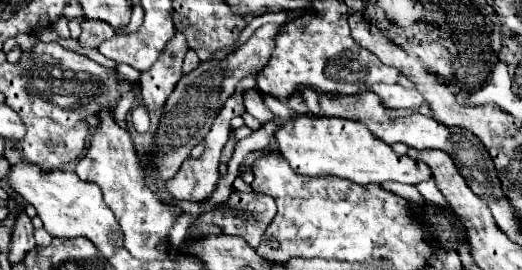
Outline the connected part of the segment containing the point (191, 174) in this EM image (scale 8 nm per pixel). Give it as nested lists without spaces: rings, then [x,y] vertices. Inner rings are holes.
[[[248,75],[244,77],[240,83],[238,83],[238,89],[236,93],[226,101],[226,105],[220,109],[210,133],[204,137],[204,153],[198,157],[198,159],[186,159],[180,167],[180,171],[166,183],[166,191],[174,197],[174,199],[186,199],[186,201],[202,201],[204,197],[210,197],[216,189],[216,183],[220,179],[218,175],[218,165],[220,165],[220,151],[222,147],[226,145],[228,141],[228,135],[230,135],[230,119],[234,115],[244,115],[244,103],[242,103],[242,93],[246,89],[254,89],[256,87],[256,81],[254,81],[256,75]],[[202,197],[202,199],[200,199]]]

